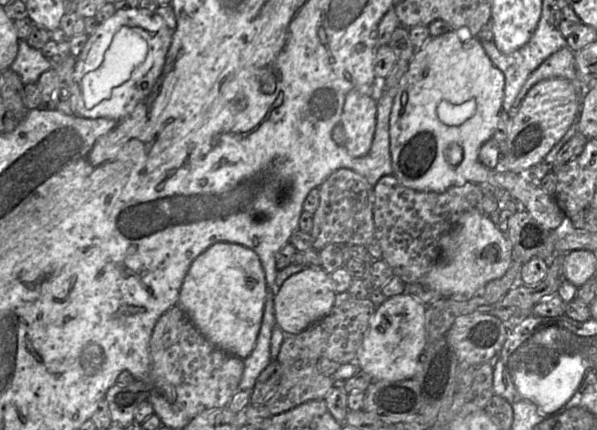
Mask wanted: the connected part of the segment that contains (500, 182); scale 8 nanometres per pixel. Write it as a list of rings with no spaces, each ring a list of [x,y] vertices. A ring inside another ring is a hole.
[[[462,27],[459,30],[450,30],[447,33],[436,37],[430,37],[426,44],[421,48],[417,49],[412,60],[409,63],[409,68],[407,72],[403,75],[399,87],[396,91],[394,102],[392,105],[392,110],[390,114],[389,121],[389,137],[390,137],[390,155],[392,161],[392,169],[393,175],[397,178],[401,185],[404,187],[410,188],[415,191],[423,191],[423,192],[437,192],[441,193],[446,191],[448,188],[453,186],[461,186],[465,183],[471,182],[475,184],[489,183],[493,186],[499,186],[504,188],[506,191],[510,193],[510,195],[515,198],[521,206],[527,211],[534,220],[536,220],[540,225],[542,225],[547,230],[555,230],[557,228],[563,228],[566,226],[565,217],[554,200],[553,196],[545,193],[538,183],[530,182],[525,173],[517,173],[513,171],[507,170],[493,170],[486,168],[478,158],[479,150],[481,146],[489,139],[493,137],[493,133],[495,131],[498,115],[502,110],[503,97],[504,97],[504,87],[505,87],[505,76],[503,72],[498,69],[490,60],[488,55],[485,53],[482,47],[482,41],[475,36],[472,36],[466,27]],[[451,144],[457,144],[461,148],[461,161],[453,165],[448,162],[446,158],[446,149]]]

